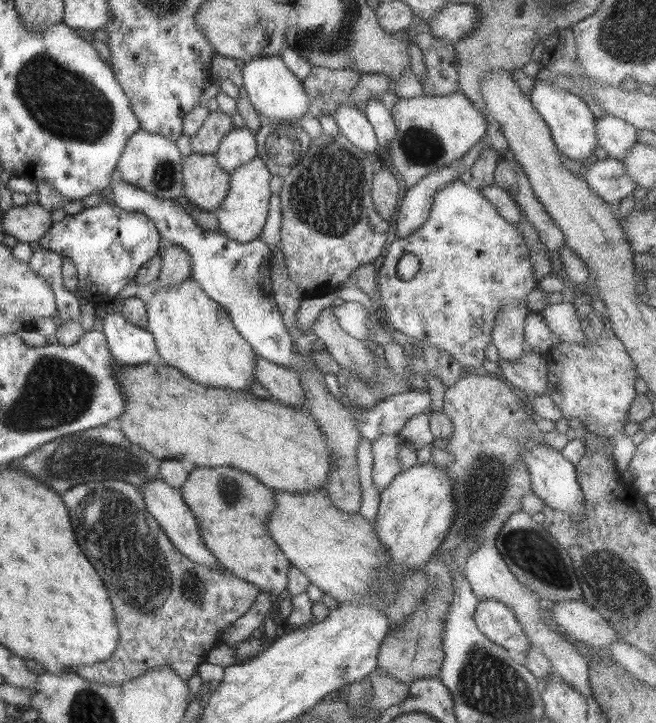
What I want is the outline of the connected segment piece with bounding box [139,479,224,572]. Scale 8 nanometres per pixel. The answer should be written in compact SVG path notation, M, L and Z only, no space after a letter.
M156 479L139 487L142 498L144 499L145 509L149 515L158 522L159 528L170 541L170 544L185 558L195 562L195 564L205 566L205 568L217 568L219 572L224 568L217 563L217 559L204 546L197 529L196 520L190 514L188 507L184 504L180 496L179 489L173 489L164 484L160 479Z

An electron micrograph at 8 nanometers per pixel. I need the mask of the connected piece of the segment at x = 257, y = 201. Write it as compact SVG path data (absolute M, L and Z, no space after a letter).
M251 158L249 162L238 166L230 172L231 179L228 193L221 201L221 204L214 211L219 224L220 232L235 242L251 242L257 239L263 225L265 224L268 213L269 197L269 179L271 175L259 158Z

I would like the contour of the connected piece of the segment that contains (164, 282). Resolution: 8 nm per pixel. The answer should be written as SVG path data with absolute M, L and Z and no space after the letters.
M162 242L158 248L158 254L161 256L161 268L158 278L155 280L157 287L171 287L177 283L183 282L190 277L190 268L192 265L190 256L183 250L183 247Z

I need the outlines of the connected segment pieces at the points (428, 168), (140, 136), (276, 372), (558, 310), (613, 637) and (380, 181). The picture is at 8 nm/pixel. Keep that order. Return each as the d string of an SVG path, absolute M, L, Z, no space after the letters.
M461 92L436 97L419 95L411 98L394 98L389 99L389 105L396 132L387 147L387 153L379 157L386 157L388 163L391 162L391 167L401 176L407 189L417 184L423 176L447 165L456 164L471 146L477 145L485 136L485 117Z
M137 130L126 143L116 164L117 179L153 193L157 198L174 199L183 195L182 161L175 142L159 134Z
M255 355L255 380L269 392L272 400L301 411L306 410L303 407L305 394L297 372Z
M567 300L547 304L539 313L543 317L543 324L553 333L556 342L583 342L583 331L579 326L575 307Z
M583 600L548 604L563 638L604 649L618 640L615 629Z
M383 166L374 171L370 195L375 212L383 220L388 221L397 208L399 184L393 174L389 173L387 167Z

